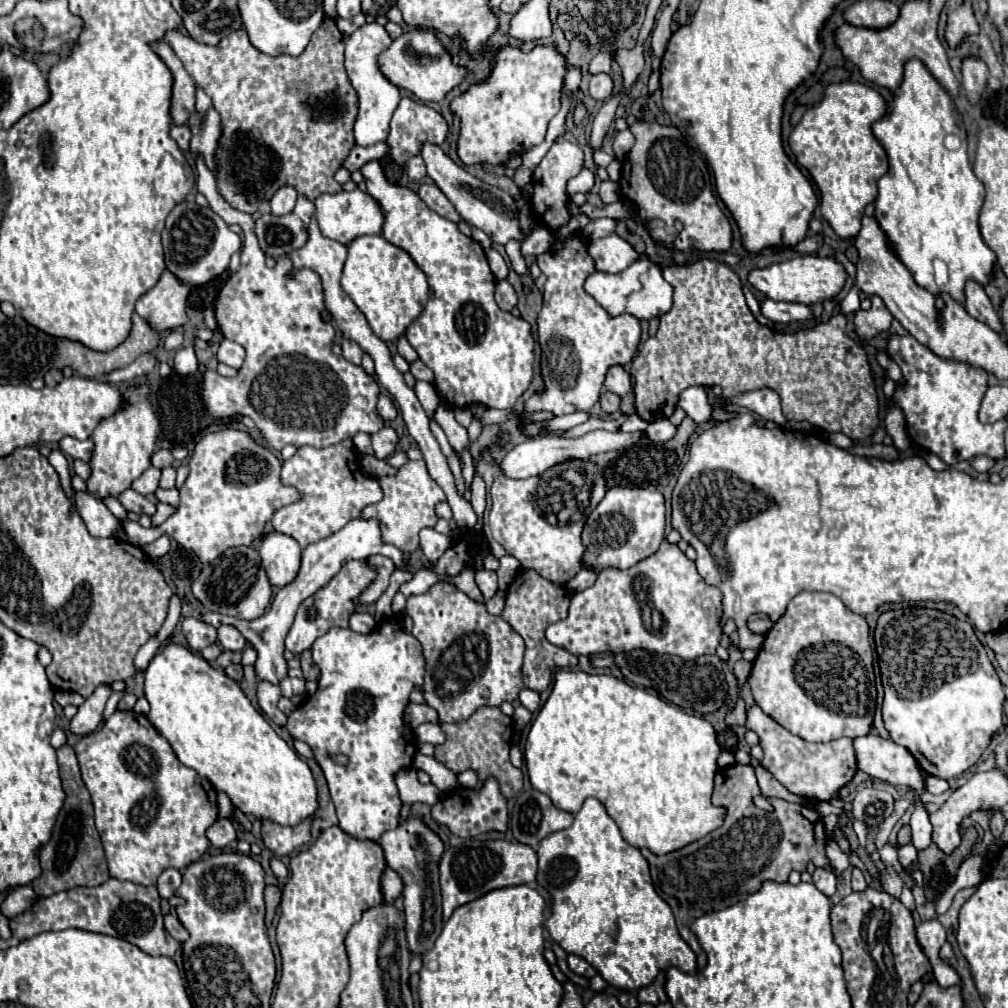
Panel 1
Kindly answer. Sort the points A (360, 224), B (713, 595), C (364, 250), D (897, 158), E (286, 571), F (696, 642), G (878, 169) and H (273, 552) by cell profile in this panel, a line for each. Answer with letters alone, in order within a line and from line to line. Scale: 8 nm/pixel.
A
B F
C
D
E H
G

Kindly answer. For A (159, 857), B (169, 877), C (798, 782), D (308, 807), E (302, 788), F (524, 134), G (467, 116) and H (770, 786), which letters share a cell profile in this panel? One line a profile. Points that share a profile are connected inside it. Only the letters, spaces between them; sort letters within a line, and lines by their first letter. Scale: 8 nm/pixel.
A
B
C
D E
F G
H

